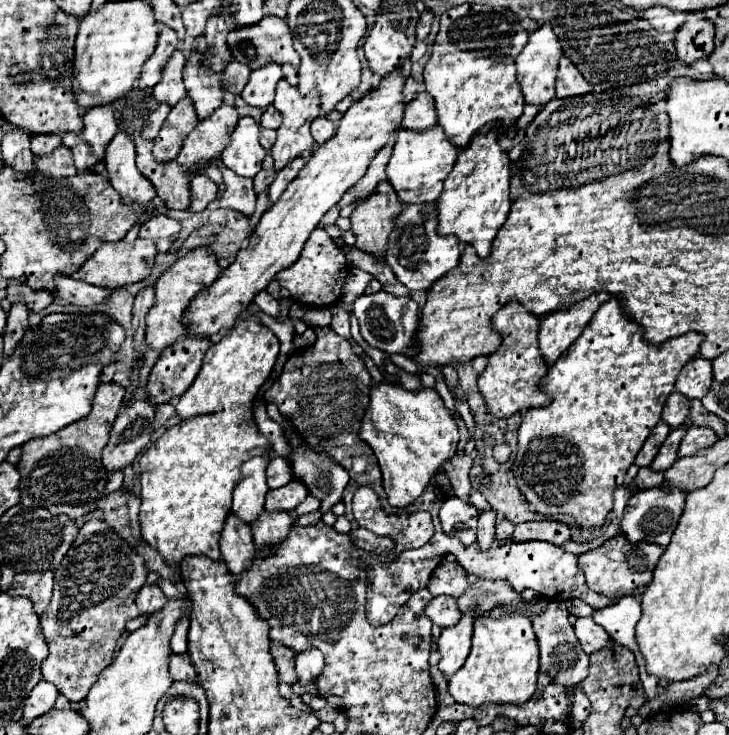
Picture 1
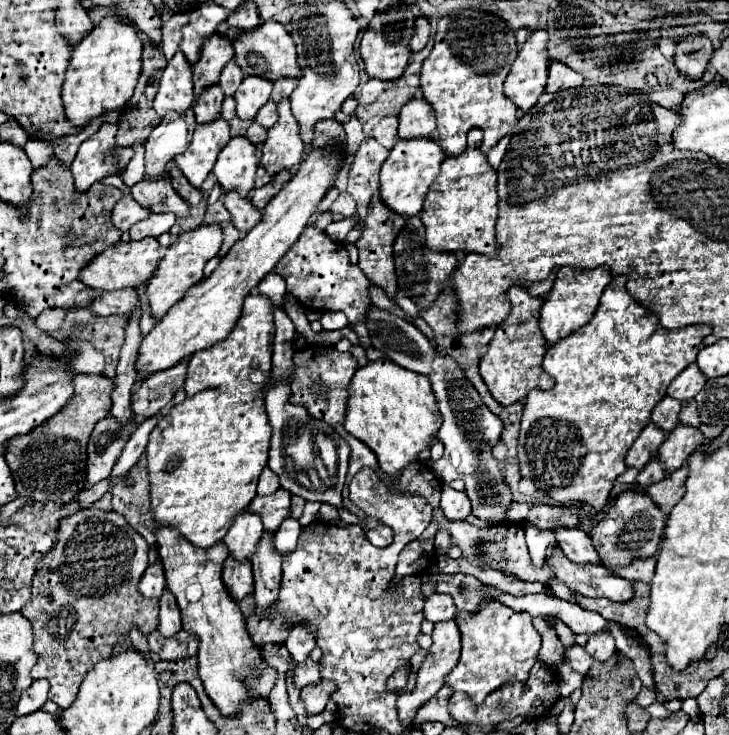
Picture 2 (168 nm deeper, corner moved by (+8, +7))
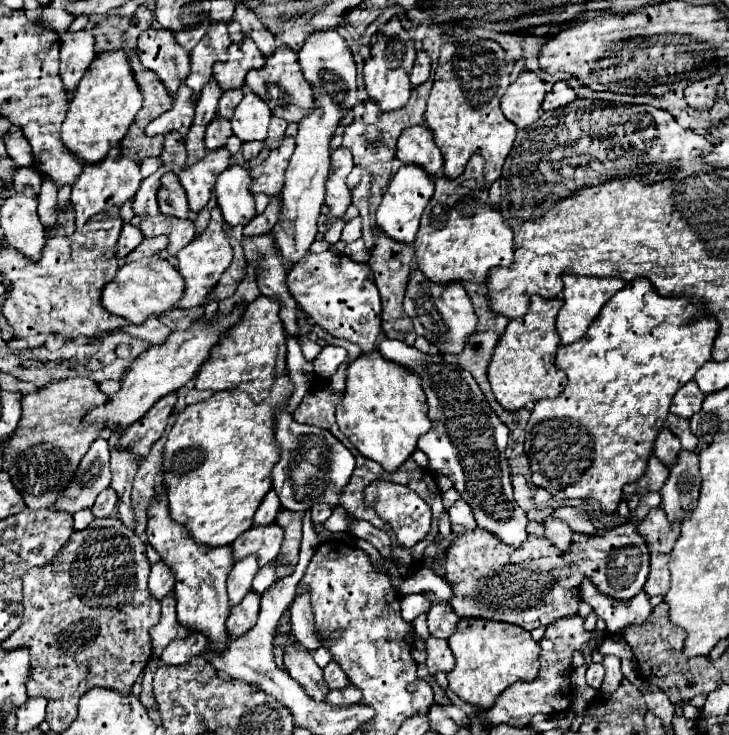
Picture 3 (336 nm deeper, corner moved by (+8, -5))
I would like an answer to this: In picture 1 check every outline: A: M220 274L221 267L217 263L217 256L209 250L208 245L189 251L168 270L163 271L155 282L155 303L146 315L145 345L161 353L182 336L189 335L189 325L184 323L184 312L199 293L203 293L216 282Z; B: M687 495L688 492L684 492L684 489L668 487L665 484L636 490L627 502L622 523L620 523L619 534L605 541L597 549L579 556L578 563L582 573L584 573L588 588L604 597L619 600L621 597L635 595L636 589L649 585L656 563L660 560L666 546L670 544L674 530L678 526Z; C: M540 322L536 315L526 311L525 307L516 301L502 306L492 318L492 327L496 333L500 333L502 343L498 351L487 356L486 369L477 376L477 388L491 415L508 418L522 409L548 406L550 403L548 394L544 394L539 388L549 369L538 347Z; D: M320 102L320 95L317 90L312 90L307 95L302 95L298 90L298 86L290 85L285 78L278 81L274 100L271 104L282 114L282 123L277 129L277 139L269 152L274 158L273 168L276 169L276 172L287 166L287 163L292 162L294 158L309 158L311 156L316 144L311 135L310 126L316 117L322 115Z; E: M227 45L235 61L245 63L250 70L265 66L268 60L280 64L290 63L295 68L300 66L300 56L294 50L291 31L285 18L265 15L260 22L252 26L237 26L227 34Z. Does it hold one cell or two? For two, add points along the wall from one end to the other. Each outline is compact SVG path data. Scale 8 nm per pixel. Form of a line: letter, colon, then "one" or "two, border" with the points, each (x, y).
A: one
B: two, border (619, 533), (621, 532), (631, 542), (640, 540), (656, 542), (664, 548)
C: one
D: one
E: one

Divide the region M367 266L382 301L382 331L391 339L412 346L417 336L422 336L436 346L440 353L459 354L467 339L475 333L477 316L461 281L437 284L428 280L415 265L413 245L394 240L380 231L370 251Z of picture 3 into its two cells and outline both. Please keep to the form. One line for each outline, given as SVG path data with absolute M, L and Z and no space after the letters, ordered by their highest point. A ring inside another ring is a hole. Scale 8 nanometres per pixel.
M380 231L369 254L370 260L368 260L367 266L370 267L382 301L382 331L388 338L401 340L401 342L412 346L417 335L413 328L412 319L409 319L409 316L404 313L403 301L409 272L415 265L415 248L413 245L394 240Z
M413 265L409 272L409 279L405 285L403 309L405 315L412 319L416 335L424 337L443 355L459 354L467 339L475 333L477 326L476 313L461 281L437 284L435 281L428 280L417 265Z

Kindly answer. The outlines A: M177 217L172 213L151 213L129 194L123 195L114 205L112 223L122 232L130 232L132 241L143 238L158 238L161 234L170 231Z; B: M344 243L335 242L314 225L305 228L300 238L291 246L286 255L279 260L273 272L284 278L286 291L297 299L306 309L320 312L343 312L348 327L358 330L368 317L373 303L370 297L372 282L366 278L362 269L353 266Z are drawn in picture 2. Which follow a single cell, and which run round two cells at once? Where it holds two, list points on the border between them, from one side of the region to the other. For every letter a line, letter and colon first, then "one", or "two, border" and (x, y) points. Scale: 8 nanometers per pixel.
A: two, border (150, 214), (135, 223), (129, 231)
B: one

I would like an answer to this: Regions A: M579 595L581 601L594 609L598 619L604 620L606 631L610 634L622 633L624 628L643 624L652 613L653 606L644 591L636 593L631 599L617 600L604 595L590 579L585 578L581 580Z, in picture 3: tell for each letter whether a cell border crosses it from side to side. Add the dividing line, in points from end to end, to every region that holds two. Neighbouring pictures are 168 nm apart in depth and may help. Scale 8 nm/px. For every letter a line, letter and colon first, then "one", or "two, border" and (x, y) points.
A: one

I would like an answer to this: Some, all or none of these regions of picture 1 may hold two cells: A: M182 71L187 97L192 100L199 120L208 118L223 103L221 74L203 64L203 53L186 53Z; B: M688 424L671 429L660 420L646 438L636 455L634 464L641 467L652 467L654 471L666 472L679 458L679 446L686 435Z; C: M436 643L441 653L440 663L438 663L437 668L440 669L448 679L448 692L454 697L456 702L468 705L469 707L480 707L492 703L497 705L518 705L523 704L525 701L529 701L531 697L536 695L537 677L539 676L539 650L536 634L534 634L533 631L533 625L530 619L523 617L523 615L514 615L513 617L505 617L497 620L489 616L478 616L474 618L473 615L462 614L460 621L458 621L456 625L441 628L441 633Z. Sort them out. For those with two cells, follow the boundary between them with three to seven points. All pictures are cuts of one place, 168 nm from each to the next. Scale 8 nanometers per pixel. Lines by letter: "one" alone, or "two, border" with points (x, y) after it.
A: one
B: two, border (671, 429), (659, 446), (649, 466)
C: two, border (475, 618), (472, 623), (469, 652), (465, 661), (447, 678)

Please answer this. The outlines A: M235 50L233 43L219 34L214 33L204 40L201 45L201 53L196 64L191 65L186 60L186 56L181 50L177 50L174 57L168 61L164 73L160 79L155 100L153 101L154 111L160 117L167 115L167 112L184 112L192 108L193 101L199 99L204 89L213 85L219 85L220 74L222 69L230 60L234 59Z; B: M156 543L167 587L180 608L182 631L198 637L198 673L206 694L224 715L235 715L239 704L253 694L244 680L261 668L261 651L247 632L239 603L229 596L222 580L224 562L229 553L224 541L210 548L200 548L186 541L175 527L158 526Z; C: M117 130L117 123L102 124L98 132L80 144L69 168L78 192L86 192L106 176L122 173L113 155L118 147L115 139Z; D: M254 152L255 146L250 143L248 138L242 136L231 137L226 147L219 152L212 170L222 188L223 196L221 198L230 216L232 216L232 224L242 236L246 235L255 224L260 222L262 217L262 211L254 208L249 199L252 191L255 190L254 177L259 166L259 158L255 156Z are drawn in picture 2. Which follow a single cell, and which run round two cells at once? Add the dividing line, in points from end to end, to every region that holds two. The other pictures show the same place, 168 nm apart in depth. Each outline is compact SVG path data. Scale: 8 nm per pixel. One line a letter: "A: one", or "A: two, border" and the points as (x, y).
A: two, border (191, 65), (192, 91), (196, 99)
B: one
C: one
D: two, border (223, 192), (237, 191), (244, 198), (248, 198)

